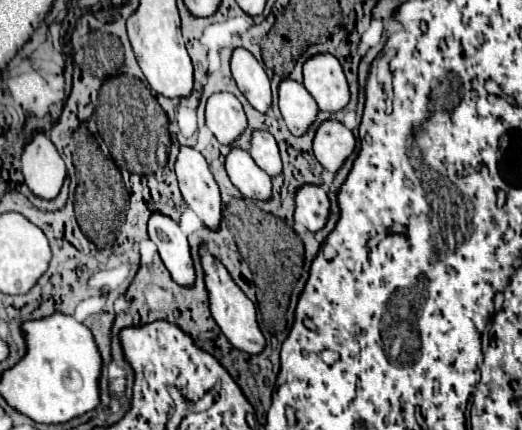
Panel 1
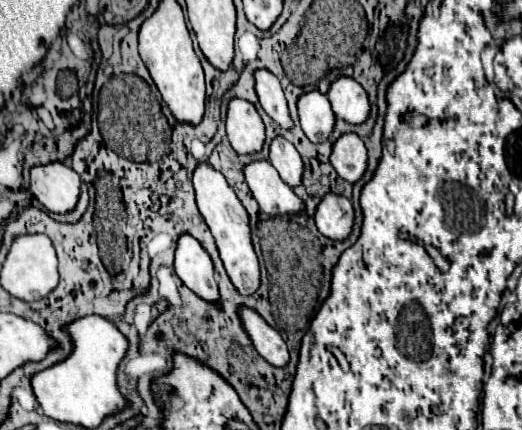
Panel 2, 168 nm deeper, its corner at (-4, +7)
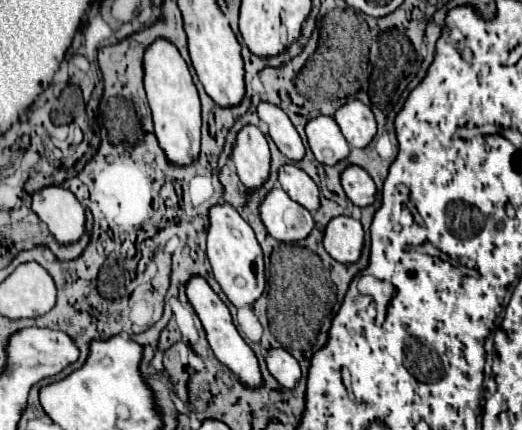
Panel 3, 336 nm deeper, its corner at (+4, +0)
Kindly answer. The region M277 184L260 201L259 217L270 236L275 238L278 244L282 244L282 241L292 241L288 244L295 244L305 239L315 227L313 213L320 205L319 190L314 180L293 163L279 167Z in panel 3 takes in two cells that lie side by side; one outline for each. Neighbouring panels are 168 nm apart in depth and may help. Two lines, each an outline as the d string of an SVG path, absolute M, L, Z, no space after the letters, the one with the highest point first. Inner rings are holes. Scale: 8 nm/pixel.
M286 163L279 167L277 184L292 201L300 203L302 207L310 211L310 214L318 210L320 200L317 185L305 171L296 167L295 164Z
M278 185L265 196L258 206L259 217L278 244L282 244L282 241L292 241L288 244L295 244L313 231L313 214L300 203L292 201Z

